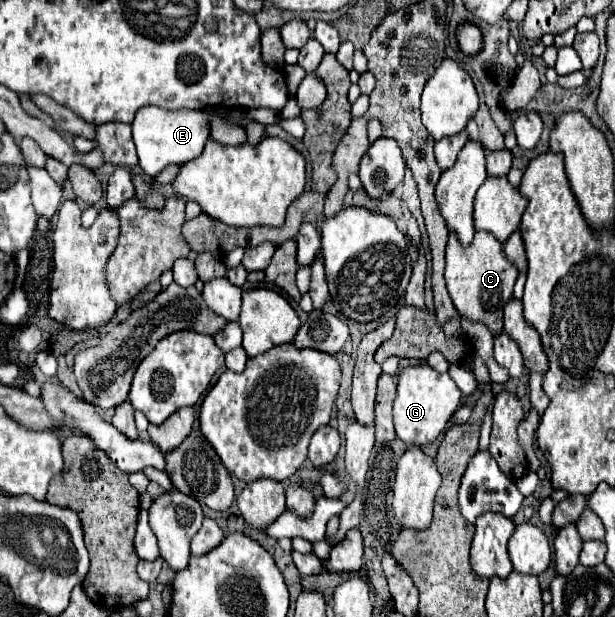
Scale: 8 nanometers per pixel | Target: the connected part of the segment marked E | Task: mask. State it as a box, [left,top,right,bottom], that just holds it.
[132,106,212,176]

